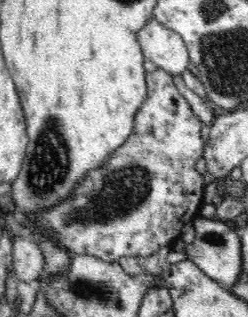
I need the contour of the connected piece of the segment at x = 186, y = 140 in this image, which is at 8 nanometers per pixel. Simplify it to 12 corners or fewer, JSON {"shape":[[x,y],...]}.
{"shape":[[160,68],[129,140],[42,210],[106,262],[173,246],[203,204],[202,123]]}

